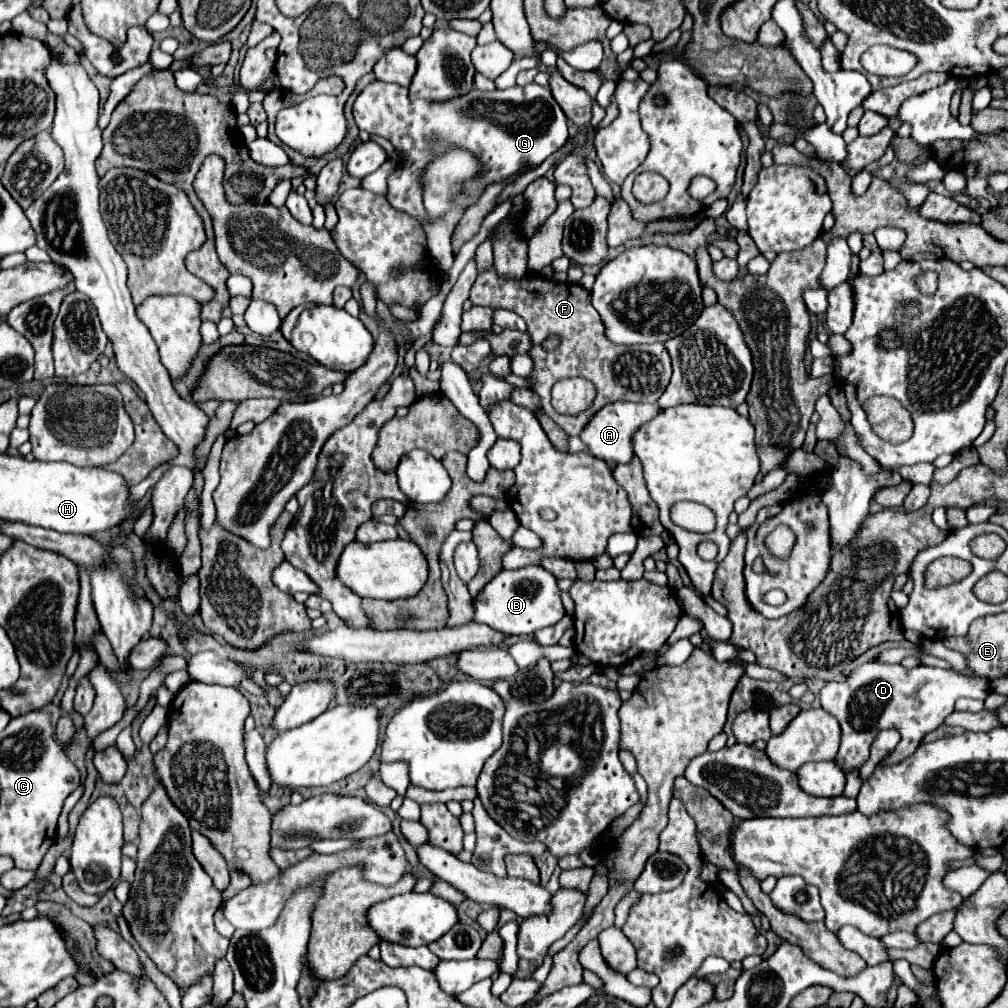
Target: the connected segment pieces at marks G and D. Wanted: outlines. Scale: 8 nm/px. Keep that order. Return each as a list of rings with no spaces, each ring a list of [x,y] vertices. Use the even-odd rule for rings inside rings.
[[[373,81],[357,97],[353,105],[353,115],[359,129],[367,131],[369,135],[381,135],[389,139],[393,147],[403,151],[403,163],[389,177],[387,201],[395,209],[417,215],[419,219],[421,215],[425,215],[421,203],[421,171],[437,153],[443,153],[449,145],[459,145],[473,151],[481,159],[483,175],[477,175],[477,179],[467,183],[465,197],[455,199],[459,207],[449,211],[445,219],[437,219],[437,223],[429,223],[429,227],[425,227],[429,235],[429,253],[433,257],[433,263],[443,271],[449,271],[453,265],[449,243],[453,227],[457,225],[457,219],[461,219],[463,211],[481,197],[481,191],[485,191],[485,187],[493,183],[493,179],[505,179],[505,175],[513,175],[513,171],[519,171],[527,165],[541,165],[569,139],[565,113],[553,99],[551,89],[537,83],[511,87],[505,91],[473,89],[469,95],[463,95],[463,99],[453,99],[453,103],[425,103],[423,99],[411,101],[407,87]],[[431,137],[437,137],[439,141],[433,143]]]
[[[871,659],[871,661],[855,667],[845,681],[829,681],[819,691],[821,707],[825,711],[829,711],[839,721],[841,733],[843,733],[841,735],[841,747],[839,747],[835,763],[841,765],[843,771],[861,767],[869,759],[869,749],[871,749],[871,743],[877,737],[877,733],[883,729],[893,729],[893,727],[901,733],[901,743],[897,745],[897,749],[893,751],[889,761],[897,763],[897,761],[905,759],[907,755],[911,755],[919,747],[921,739],[927,733],[935,731],[943,723],[943,719],[953,713],[953,703],[959,697],[971,697],[971,699],[983,701],[989,695],[989,689],[991,689],[989,679],[985,679],[985,677],[973,679],[973,677],[959,675],[955,671],[947,671],[947,669],[939,669],[939,667],[927,667],[927,665],[905,669],[903,665],[887,665],[887,663],[877,661],[877,659]]]

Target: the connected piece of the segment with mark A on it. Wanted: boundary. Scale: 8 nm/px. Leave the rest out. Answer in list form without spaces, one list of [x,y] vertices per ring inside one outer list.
[[[617,401],[605,405],[601,411],[597,411],[597,417],[593,417],[585,431],[581,433],[581,441],[589,447],[589,451],[605,461],[613,463],[629,463],[633,459],[633,433],[647,421],[651,421],[657,413],[661,411],[659,405],[651,403],[627,403],[627,401]]]

